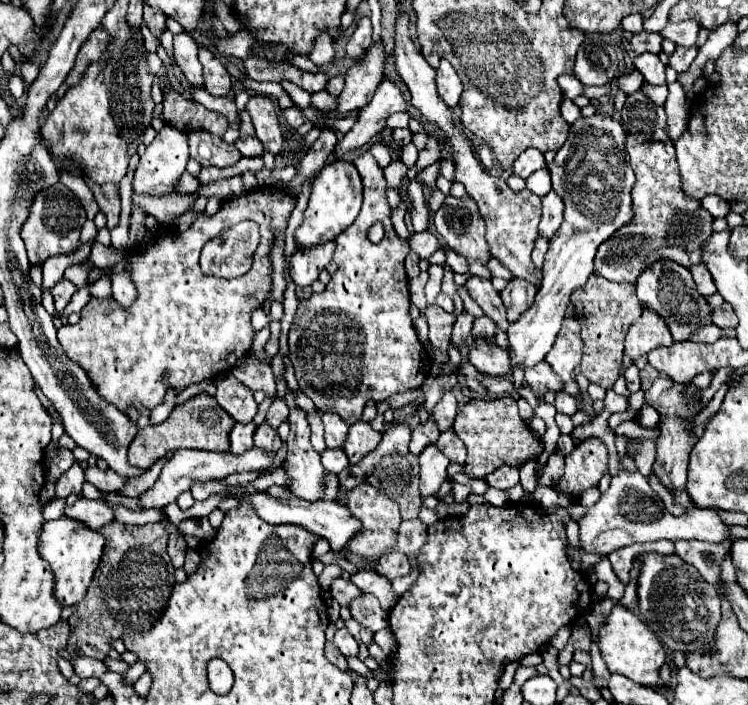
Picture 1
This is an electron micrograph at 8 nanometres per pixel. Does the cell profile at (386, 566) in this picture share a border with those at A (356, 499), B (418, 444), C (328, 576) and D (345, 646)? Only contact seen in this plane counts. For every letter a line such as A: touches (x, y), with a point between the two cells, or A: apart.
A: touches (382, 555)
B: apart
C: apart
D: apart

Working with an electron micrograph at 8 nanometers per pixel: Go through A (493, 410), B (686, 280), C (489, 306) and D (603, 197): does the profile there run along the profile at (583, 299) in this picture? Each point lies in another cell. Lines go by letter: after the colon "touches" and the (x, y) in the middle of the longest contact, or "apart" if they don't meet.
A: apart
B: touches (637, 296)
C: apart
D: touches (580, 287)

